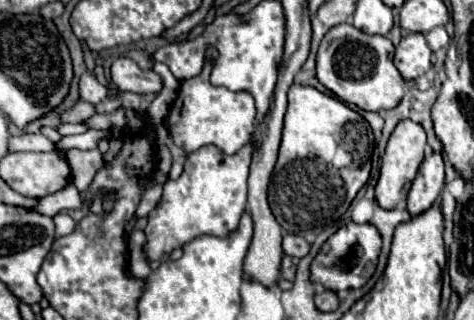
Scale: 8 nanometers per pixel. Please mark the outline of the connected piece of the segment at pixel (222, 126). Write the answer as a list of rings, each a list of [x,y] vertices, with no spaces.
[[[205,60],[201,74],[181,82],[179,94],[169,110],[167,128],[173,142],[183,148],[187,154],[195,152],[201,146],[215,144],[225,154],[235,154],[245,146],[255,130],[255,100],[247,92],[231,92],[227,88],[211,86],[209,80],[213,62]]]

